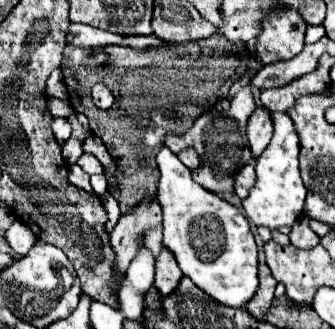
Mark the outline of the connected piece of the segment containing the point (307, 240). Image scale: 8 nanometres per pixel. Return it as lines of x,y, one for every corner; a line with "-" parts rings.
301,217
293,225
293,229
289,233
289,241
291,241
291,245
295,245
299,249
313,249
315,245
319,245
319,237
311,231
307,217

